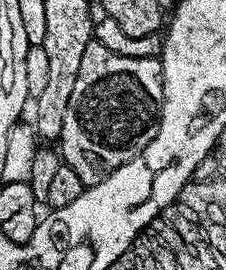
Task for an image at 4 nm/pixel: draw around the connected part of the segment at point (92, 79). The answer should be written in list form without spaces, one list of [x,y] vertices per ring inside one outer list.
[[[93,39],[89,47],[85,47],[81,68],[77,70],[77,84],[69,95],[65,123],[61,123],[57,149],[62,164],[73,167],[85,187],[101,183],[101,179],[149,147],[157,135],[162,109],[162,60],[117,55]]]

